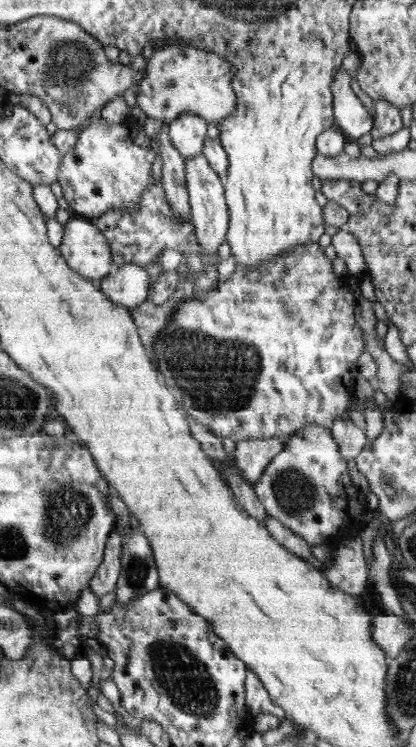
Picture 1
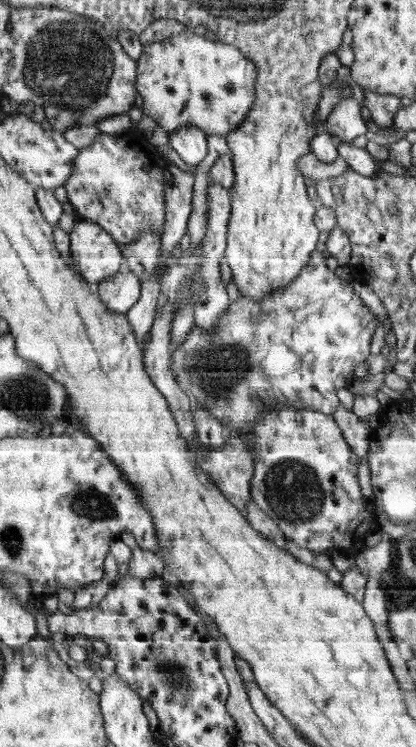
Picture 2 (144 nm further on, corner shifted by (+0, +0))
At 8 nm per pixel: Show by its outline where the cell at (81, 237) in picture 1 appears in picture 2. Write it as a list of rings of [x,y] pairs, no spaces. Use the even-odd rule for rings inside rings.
[[[79,220],[71,232],[71,256],[77,270],[99,286],[101,282],[119,274],[121,260],[125,260],[119,244],[107,234],[107,228],[89,220]]]

